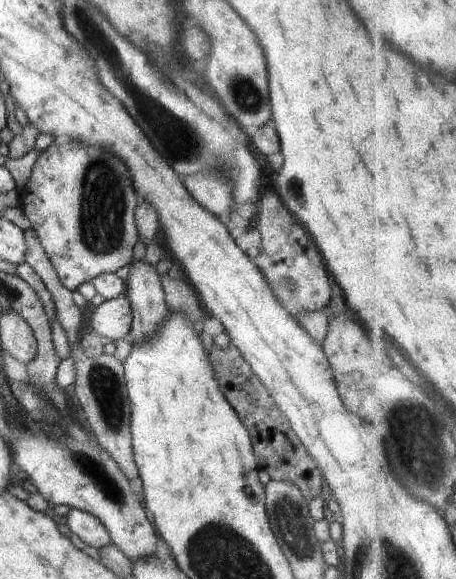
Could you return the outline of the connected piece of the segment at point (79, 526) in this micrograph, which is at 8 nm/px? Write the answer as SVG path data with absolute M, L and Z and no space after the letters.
M71 508L66 515L66 525L81 541L95 549L103 549L111 543L111 536L100 519L86 511Z

